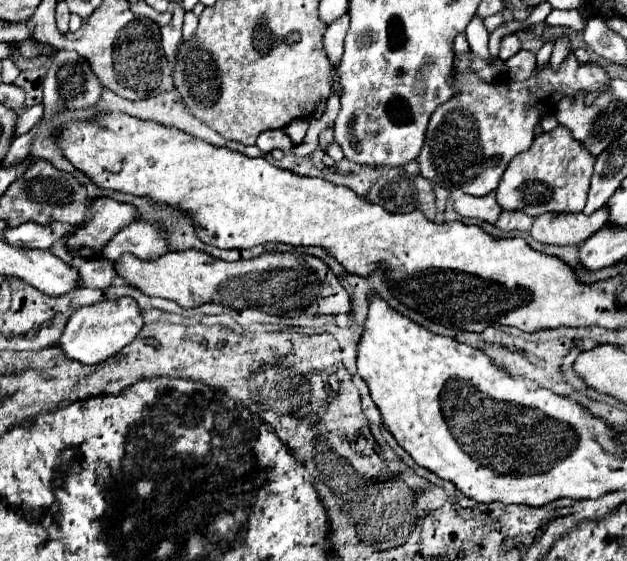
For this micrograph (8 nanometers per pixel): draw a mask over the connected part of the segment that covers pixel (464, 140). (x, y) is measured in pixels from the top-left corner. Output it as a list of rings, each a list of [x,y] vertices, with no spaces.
[[[464,33],[454,41],[454,71],[458,93],[442,103],[430,117],[418,165],[426,179],[436,181],[450,191],[460,189],[460,193],[476,197],[498,189],[510,159],[532,145],[534,127],[540,123],[542,115],[554,111],[554,103],[562,97],[572,97],[578,91],[588,91],[586,103],[590,103],[594,97],[608,91],[610,83],[610,77],[598,63],[580,63],[570,55],[560,71],[552,71],[550,65],[546,65],[544,71],[534,71],[524,83],[502,77],[498,83],[488,85],[470,69],[470,47]]]

